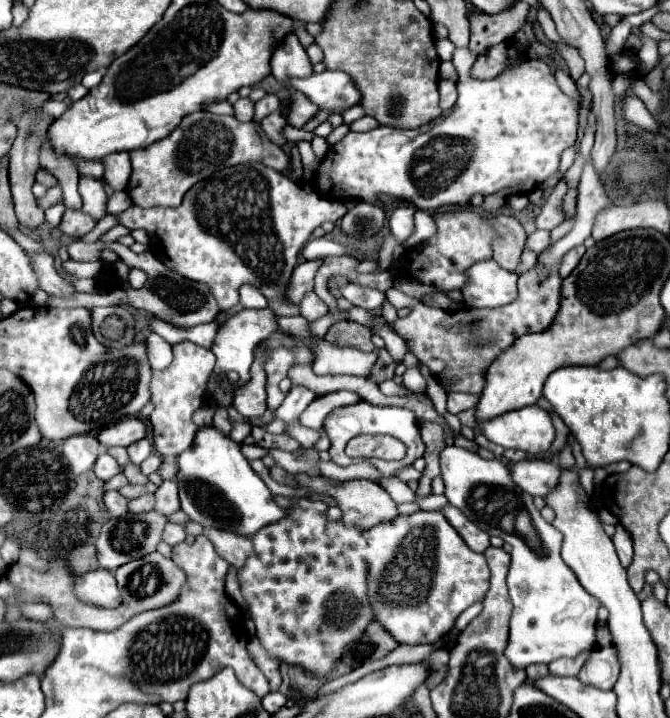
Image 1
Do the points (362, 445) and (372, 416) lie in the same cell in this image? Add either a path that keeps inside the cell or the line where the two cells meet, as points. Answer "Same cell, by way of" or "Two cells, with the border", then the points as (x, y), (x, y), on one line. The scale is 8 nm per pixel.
Two cells, with the border (349, 456), (346, 453), (346, 445), (350, 439), (360, 435), (389, 435), (390, 437), (398, 438), (398, 441), (405, 444)

